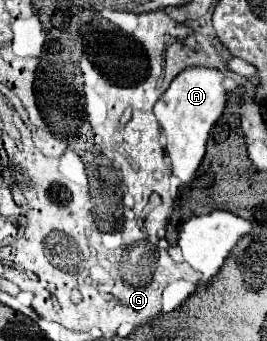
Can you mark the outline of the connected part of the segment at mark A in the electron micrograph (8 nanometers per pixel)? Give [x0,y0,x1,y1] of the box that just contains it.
[155,67,227,183]

